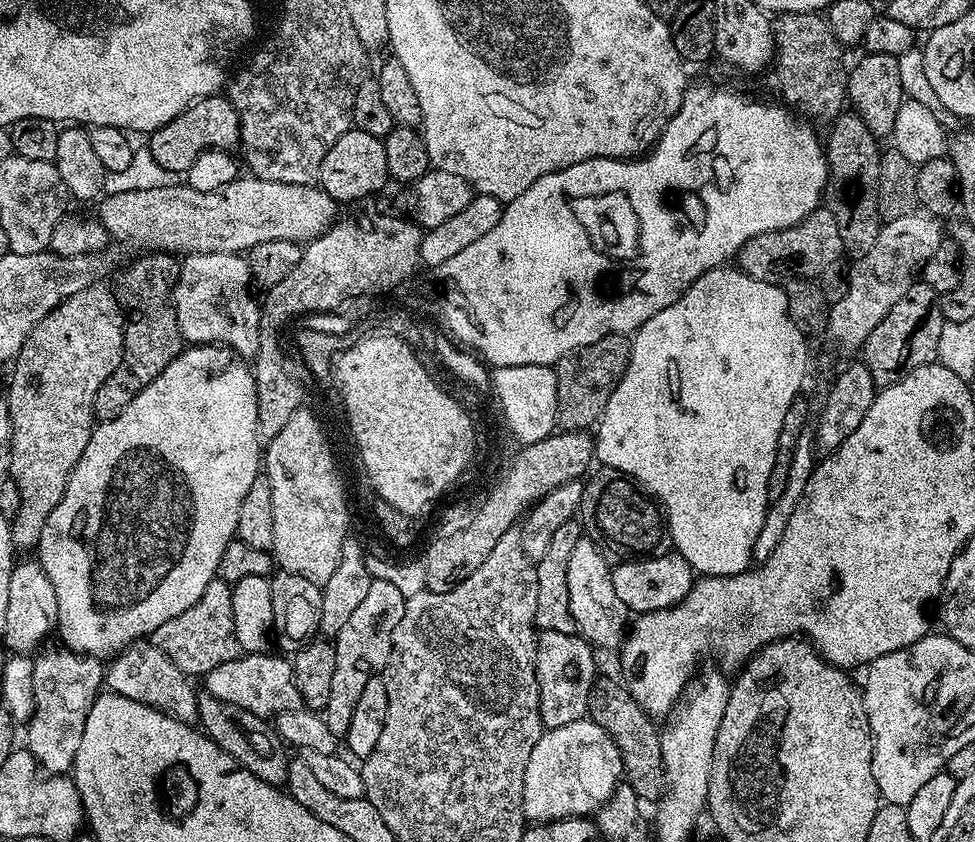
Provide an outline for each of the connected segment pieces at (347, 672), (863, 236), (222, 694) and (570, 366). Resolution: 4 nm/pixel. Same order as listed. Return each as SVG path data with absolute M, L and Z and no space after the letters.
M373 579L364 600L354 609L354 614L350 614L346 626L342 626L340 633L334 637L334 679L330 682L330 699L322 709L322 715L330 734L337 738L343 738L350 730L350 718L354 714L354 706L358 706L358 698L366 682L370 682L374 674L384 671L394 630L404 613L405 599L398 586Z
M844 110L831 121L832 129L826 139L828 158L828 187L826 206L838 222L838 234L842 234L844 252L853 256L866 254L878 234L882 221L878 212L878 174L882 153L878 137L870 134L870 126L854 110Z
M271 651L249 652L230 662L222 662L222 666L214 666L214 670L203 677L203 691L214 698L222 698L222 702L242 706L242 710L250 710L250 714L265 718L275 718L282 714L282 710L303 708L304 700L298 694L298 686L294 682L291 659L272 655Z
M610 334L598 338L598 342L590 342L590 346L578 346L578 350L570 350L570 354L557 362L554 366L558 386L556 422L563 431L588 430L599 421L610 394L626 375L631 349L632 342L627 335Z

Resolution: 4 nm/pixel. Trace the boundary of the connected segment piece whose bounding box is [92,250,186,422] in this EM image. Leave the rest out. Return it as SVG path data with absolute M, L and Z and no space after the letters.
M148 250L137 260L132 260L116 276L114 291L116 301L121 309L130 314L124 325L124 349L122 350L122 362L118 362L118 370L98 386L98 394L94 394L93 417L103 422L118 418L179 352L186 347L184 335L178 330L176 312L173 310L170 297L172 288L180 273L180 260L171 252L163 250Z

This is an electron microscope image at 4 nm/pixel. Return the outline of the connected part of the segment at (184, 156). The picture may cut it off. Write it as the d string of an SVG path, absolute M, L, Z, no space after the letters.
M227 95L207 96L182 110L182 114L166 122L166 126L151 132L147 140L146 150L154 162L158 162L158 166L173 174L186 174L190 166L194 166L194 158L198 158L198 154L209 152L211 148L232 150L239 145L240 119Z

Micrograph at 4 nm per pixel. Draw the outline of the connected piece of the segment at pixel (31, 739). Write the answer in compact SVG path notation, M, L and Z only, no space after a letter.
M63 646L47 648L37 651L32 660L34 714L28 719L26 725L26 731L28 731L26 748L45 773L64 774L71 769L74 754L78 754L78 746L82 743L82 730L86 730L86 714L90 714L90 706L94 706L97 696L102 691L105 665L97 657L86 656L83 652L74 652L71 648Z

